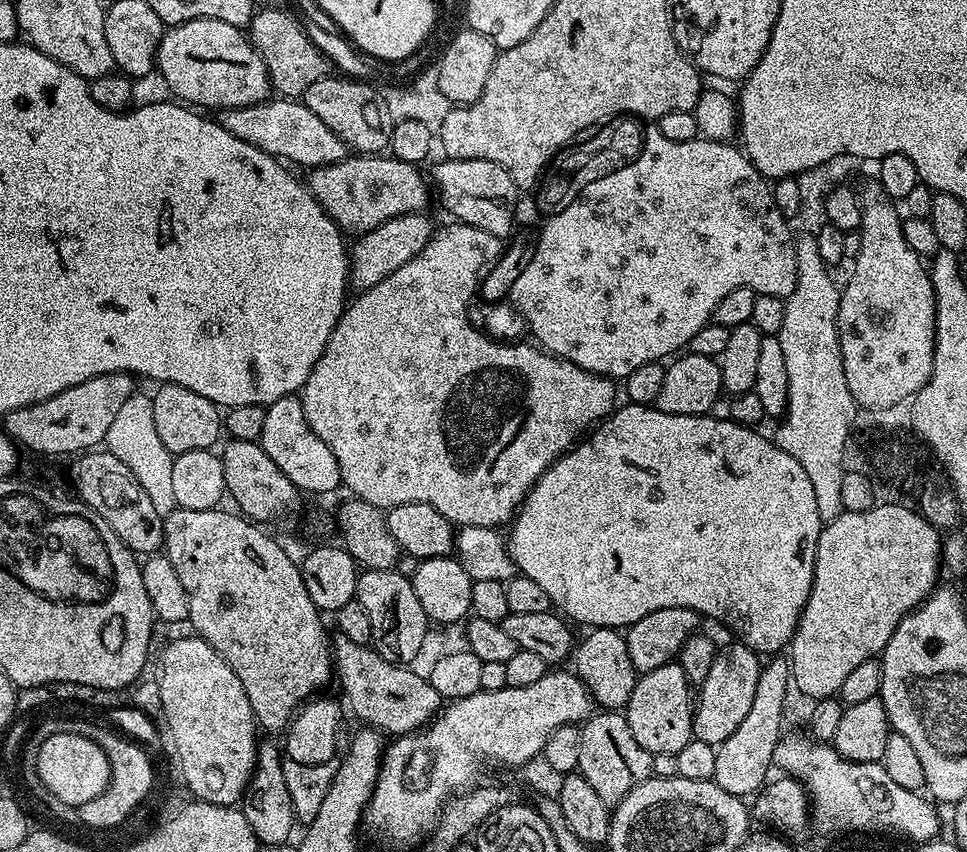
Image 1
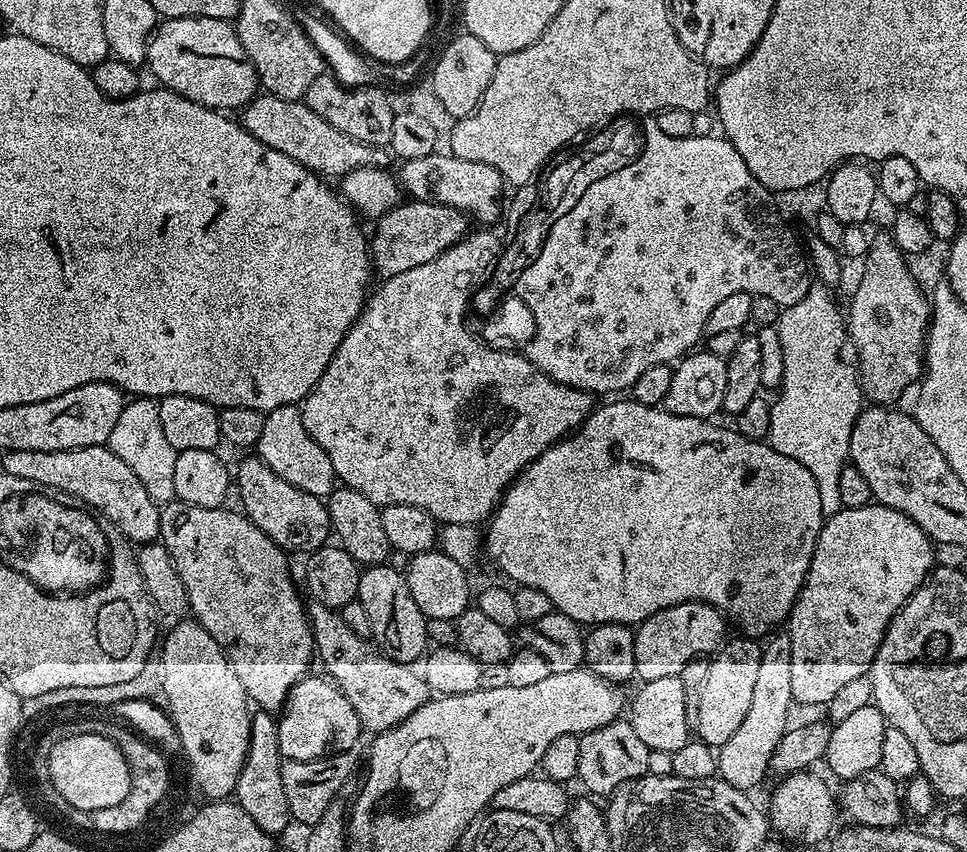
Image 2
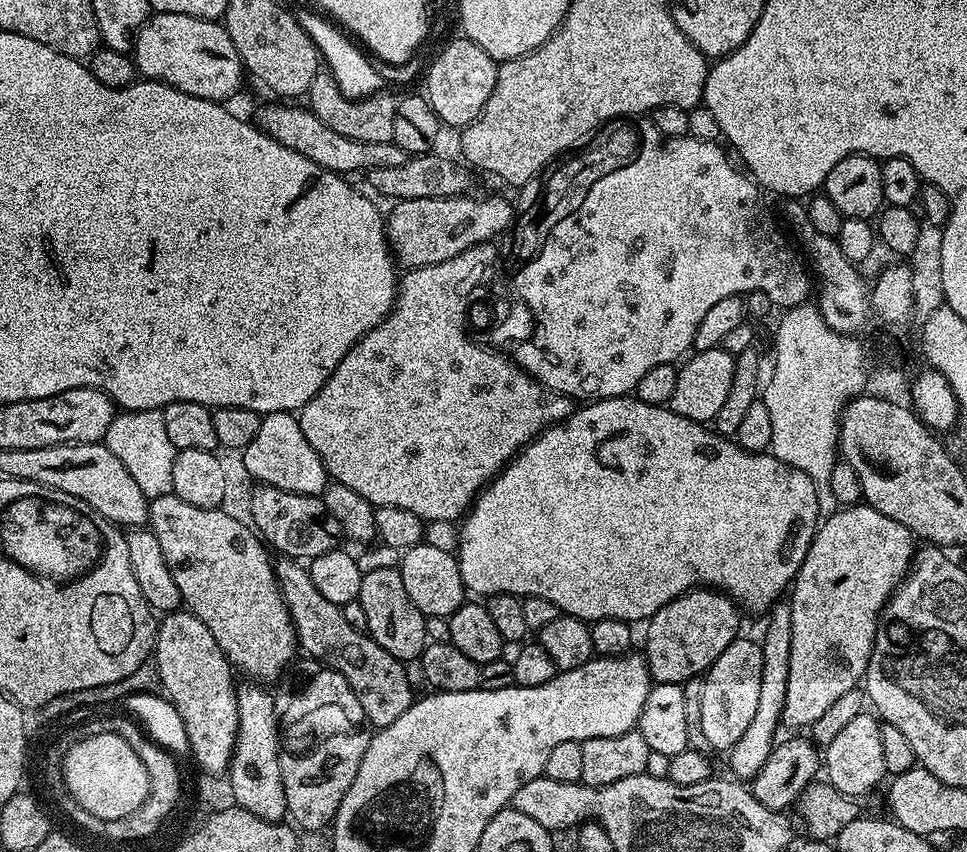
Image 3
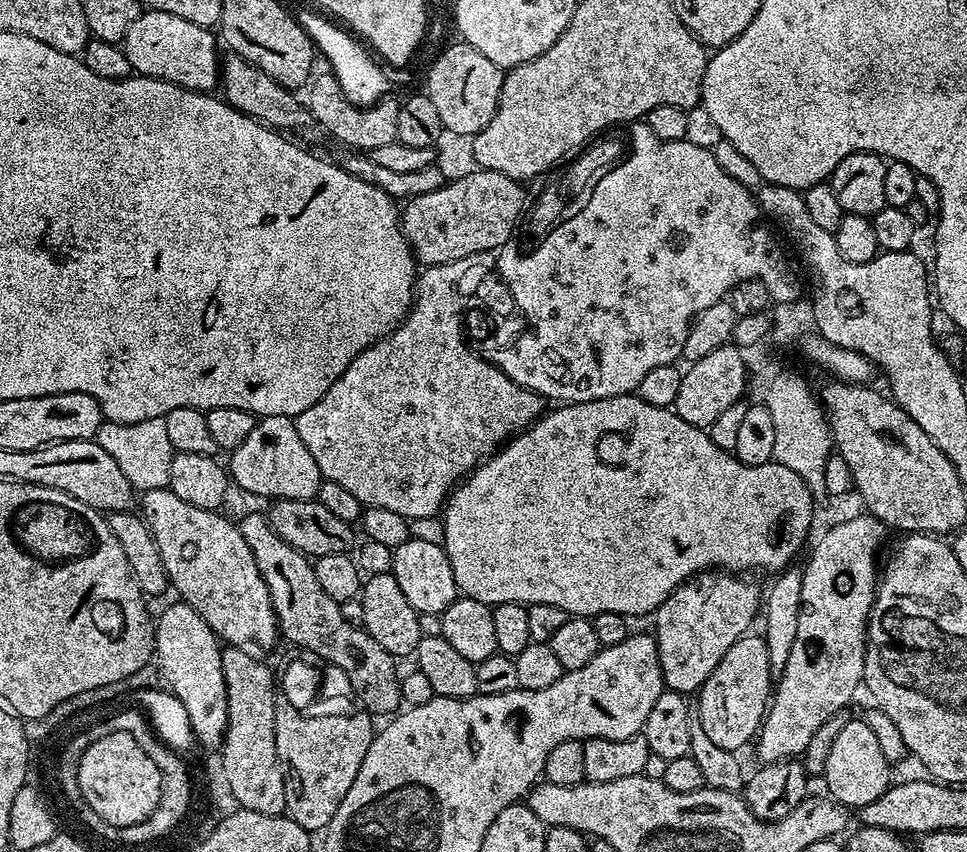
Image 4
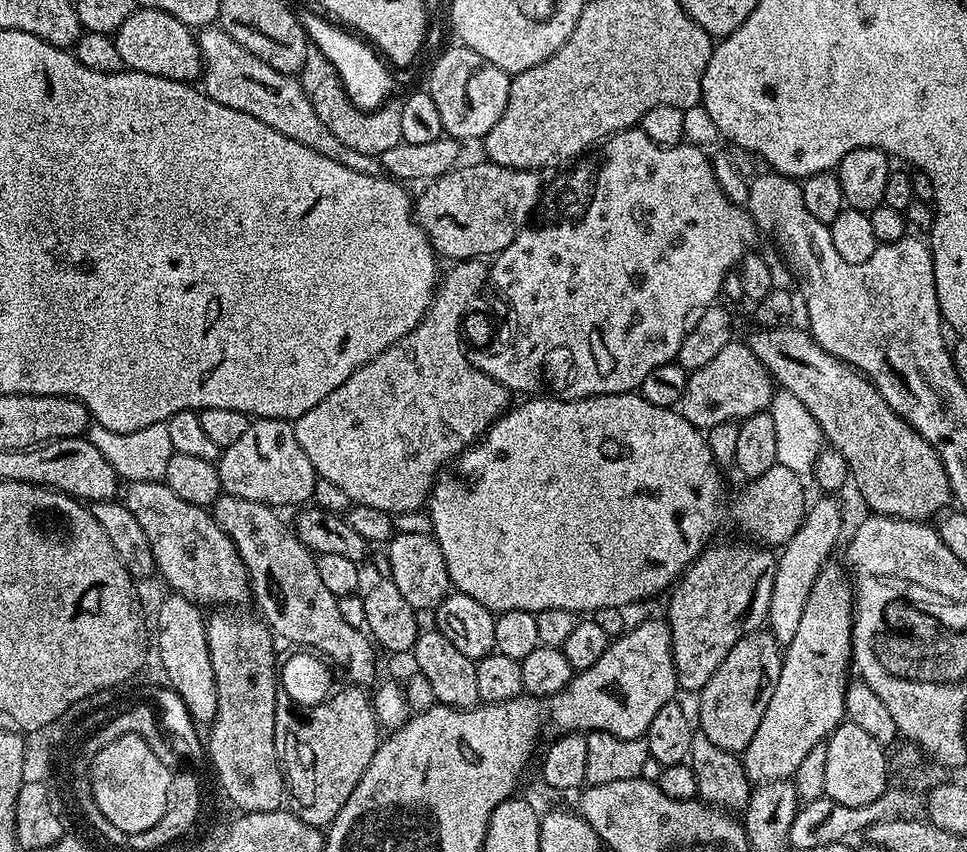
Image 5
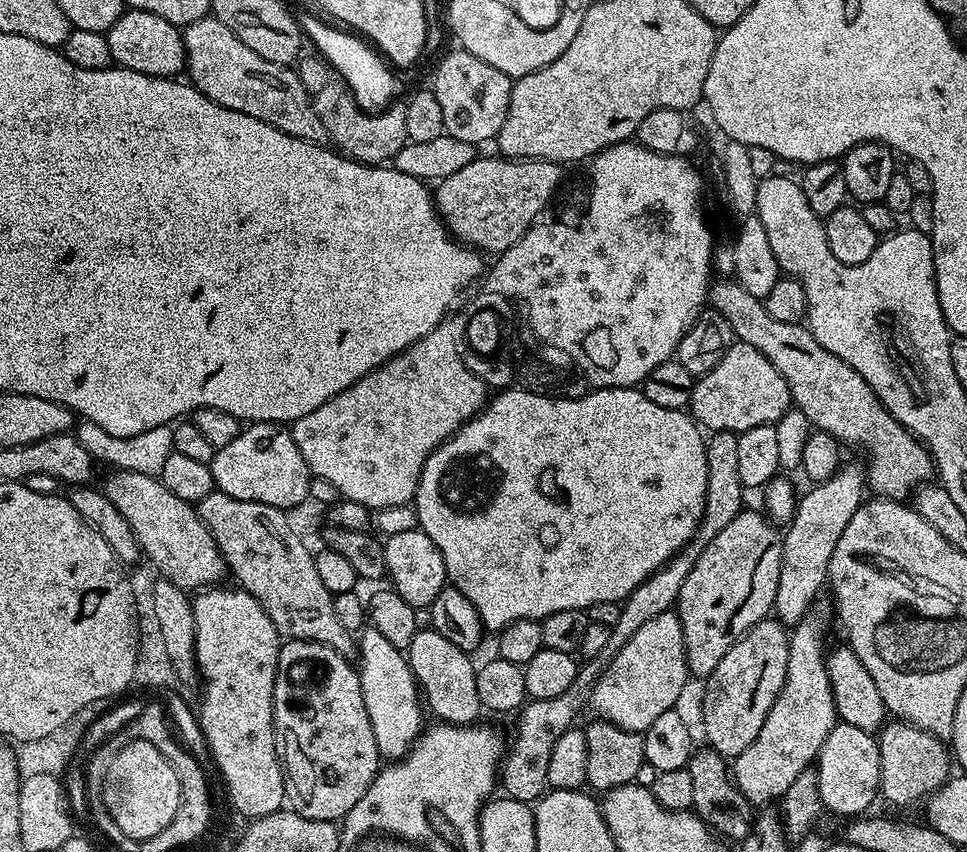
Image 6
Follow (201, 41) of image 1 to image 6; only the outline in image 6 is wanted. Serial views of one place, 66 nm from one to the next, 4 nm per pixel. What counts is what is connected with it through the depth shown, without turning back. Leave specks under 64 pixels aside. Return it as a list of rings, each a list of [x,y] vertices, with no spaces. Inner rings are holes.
[[[137,8],[126,10],[106,33],[110,42],[110,54],[121,68],[129,68],[147,76],[176,78],[185,71],[184,38],[177,25],[166,22],[158,14],[143,12]]]

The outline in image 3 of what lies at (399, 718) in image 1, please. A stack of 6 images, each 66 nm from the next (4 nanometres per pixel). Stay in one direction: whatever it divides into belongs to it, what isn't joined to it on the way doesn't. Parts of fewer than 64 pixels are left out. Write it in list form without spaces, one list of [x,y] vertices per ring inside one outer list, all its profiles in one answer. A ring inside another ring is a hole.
[[[280,558],[275,561],[274,565],[276,581],[280,583],[280,593],[288,607],[292,624],[296,627],[297,645],[303,651],[305,648],[310,655],[317,656],[323,667],[333,668],[335,672],[343,674],[346,682],[350,682],[350,690],[354,690],[354,698],[358,698],[358,706],[362,706],[365,721],[369,725],[372,723],[373,729],[385,728],[390,726],[390,722],[394,722],[394,718],[402,718],[402,714],[406,714],[406,710],[412,705],[414,699],[412,688],[408,685],[408,672],[404,669],[407,667],[402,661],[386,654],[386,650],[382,650],[382,646],[378,646],[378,642],[374,642],[367,632],[354,630],[354,626],[350,626],[350,622],[346,622],[343,607],[322,598],[322,594],[318,594],[318,590],[314,590],[314,582],[310,582],[307,567],[301,561]]]

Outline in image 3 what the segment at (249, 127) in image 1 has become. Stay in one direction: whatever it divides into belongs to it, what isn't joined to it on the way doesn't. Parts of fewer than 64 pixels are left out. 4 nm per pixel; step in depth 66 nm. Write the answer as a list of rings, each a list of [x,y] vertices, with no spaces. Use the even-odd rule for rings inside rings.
[[[272,102],[260,112],[258,127],[274,142],[282,142],[290,150],[310,158],[318,166],[322,166],[331,172],[341,174],[352,174],[348,172],[360,172],[367,174],[372,168],[378,166],[402,166],[404,162],[410,159],[410,153],[402,150],[392,140],[390,142],[358,142],[354,138],[342,138],[342,134],[330,130],[322,118],[318,118],[314,113],[308,111],[307,107],[300,106],[295,108],[292,102]]]

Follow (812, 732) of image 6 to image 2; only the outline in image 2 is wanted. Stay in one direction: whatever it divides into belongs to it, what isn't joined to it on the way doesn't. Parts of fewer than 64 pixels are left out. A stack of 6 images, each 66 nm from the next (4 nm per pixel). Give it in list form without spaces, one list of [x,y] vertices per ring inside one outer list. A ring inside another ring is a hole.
[[[875,502],[861,508],[842,508],[820,527],[812,561],[798,598],[786,621],[790,638],[790,690],[797,705],[827,706],[830,698],[854,678],[869,675],[888,623],[933,571],[933,541],[906,514]]]

